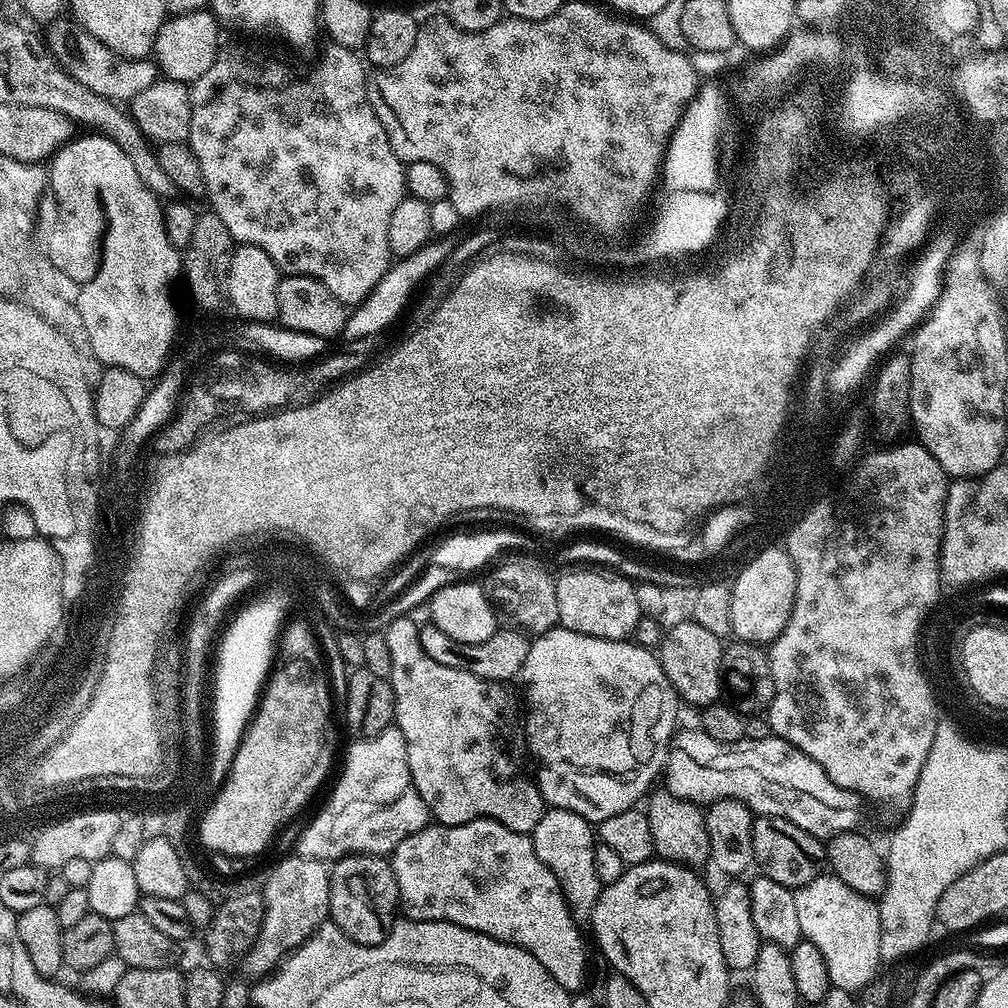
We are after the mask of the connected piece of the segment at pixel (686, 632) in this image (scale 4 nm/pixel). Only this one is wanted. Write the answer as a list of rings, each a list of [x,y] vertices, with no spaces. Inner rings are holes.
[[[691,618],[681,619],[669,628],[672,629],[665,634],[664,641],[658,647],[660,665],[666,678],[670,678],[674,690],[685,705],[697,704],[697,709],[703,710],[717,703],[721,699],[724,684],[725,645],[721,637],[696,624]]]

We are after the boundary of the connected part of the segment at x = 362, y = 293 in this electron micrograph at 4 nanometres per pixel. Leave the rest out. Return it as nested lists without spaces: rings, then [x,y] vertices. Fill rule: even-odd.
[[[336,46],[331,49],[332,56],[327,58],[325,64],[313,76],[308,76],[305,80],[291,80],[287,70],[276,60],[255,60],[254,57],[247,56],[236,48],[226,48],[217,51],[214,66],[210,66],[210,70],[206,70],[206,74],[195,80],[190,88],[192,117],[186,143],[192,149],[194,158],[198,158],[198,166],[202,166],[202,178],[206,178],[208,191],[206,200],[207,203],[212,203],[211,211],[218,218],[222,218],[222,223],[226,226],[226,230],[230,230],[232,239],[237,245],[254,244],[266,250],[281,273],[312,276],[320,280],[338,298],[338,302],[342,302],[345,306],[363,304],[393,263],[394,257],[388,241],[390,218],[398,207],[398,202],[402,202],[406,195],[404,186],[406,165],[398,158],[398,154],[394,154],[390,138],[382,122],[378,122],[378,114],[374,114],[372,109],[368,97],[370,76],[367,71],[364,73],[365,61],[353,49]]]

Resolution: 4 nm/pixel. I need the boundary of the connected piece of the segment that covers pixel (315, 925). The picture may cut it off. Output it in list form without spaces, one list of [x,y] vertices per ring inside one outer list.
[[[299,854],[288,856],[273,866],[268,881],[262,887],[264,921],[260,927],[260,936],[250,953],[250,960],[256,963],[260,974],[267,973],[288,953],[315,936],[321,924],[329,919],[329,871],[329,865],[325,861]]]

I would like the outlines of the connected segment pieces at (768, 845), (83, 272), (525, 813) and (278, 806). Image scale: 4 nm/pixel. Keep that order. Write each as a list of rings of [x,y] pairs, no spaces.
[[[756,816],[753,822],[753,854],[759,871],[765,876],[782,882],[790,889],[804,888],[814,878],[825,875],[828,862],[828,849],[825,841],[814,834],[806,834],[802,826],[786,822],[786,818],[777,816]]]
[[[99,134],[84,135],[88,136],[77,135],[69,140],[68,143],[62,145],[50,160],[50,165],[52,164],[50,188],[52,184],[52,192],[56,195],[57,202],[60,203],[60,221],[57,222],[56,229],[48,236],[46,257],[50,262],[54,262],[57,270],[66,273],[70,279],[76,281],[77,285],[79,285],[78,314],[82,314],[82,326],[86,326],[86,334],[92,347],[92,356],[95,359],[100,359],[101,365],[130,370],[130,374],[139,376],[141,380],[148,382],[163,373],[164,365],[168,363],[170,353],[173,351],[178,323],[176,323],[176,308],[172,305],[172,283],[175,282],[176,276],[178,280],[181,275],[182,256],[166,234],[164,210],[161,201],[144,185],[142,178],[138,178],[138,170],[134,170],[134,162],[130,162],[130,158],[126,158],[124,151],[109,136],[101,136]]]
[[[411,615],[394,618],[394,622],[390,622],[390,626],[384,629],[383,634],[390,648],[391,665],[393,667],[390,679],[394,690],[394,698],[396,699],[396,719],[394,724],[395,727],[402,730],[402,734],[406,738],[406,754],[410,762],[410,778],[414,782],[422,802],[426,802],[431,819],[435,823],[449,824],[450,826],[458,826],[471,820],[497,820],[498,823],[510,830],[530,834],[534,830],[534,826],[538,826],[538,822],[543,818],[546,805],[544,795],[540,792],[540,785],[536,783],[530,768],[529,772],[527,768],[527,764],[530,764],[530,753],[526,739],[526,724],[522,719],[521,701],[519,704],[516,701],[515,694],[508,689],[511,687],[505,686],[499,680],[483,680],[466,670],[454,670],[454,666],[442,666],[442,662],[434,662],[434,658],[430,658],[430,654],[426,654],[426,650],[422,650],[422,642],[420,641],[421,625],[419,623],[415,624],[412,619]]]
[[[296,656],[285,664],[277,663],[273,667],[262,689],[258,707],[243,740],[240,741],[240,749],[232,759],[232,766],[214,799],[203,809],[200,840],[209,848],[209,853],[253,858],[252,856],[258,855],[272,839],[273,843],[281,829],[295,817],[292,815],[307,802],[308,795],[312,792],[308,779],[324,752],[324,731],[328,728],[328,711],[332,708],[332,702],[334,703],[334,700],[330,695],[329,681],[316,673],[316,668],[310,661]]]

